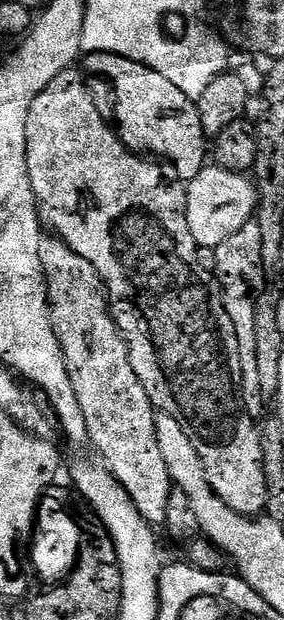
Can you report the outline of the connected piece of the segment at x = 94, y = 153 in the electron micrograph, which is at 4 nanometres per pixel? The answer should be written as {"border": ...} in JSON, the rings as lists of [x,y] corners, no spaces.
{"border":[[[78,69],[63,70],[36,96],[29,108],[29,116],[25,124],[27,167],[29,168],[29,184],[33,188],[33,196],[36,206],[39,207],[42,225],[54,237],[60,238],[66,246],[73,248],[73,252],[77,252],[77,256],[81,256],[85,260],[89,260],[89,264],[93,264],[93,268],[99,274],[99,279],[107,287],[111,312],[115,315],[115,323],[118,324],[119,331],[127,340],[129,360],[133,364],[133,372],[137,372],[137,380],[141,380],[141,384],[156,411],[173,416],[173,420],[177,420],[177,424],[181,424],[185,436],[189,436],[189,440],[193,440],[193,448],[197,448],[197,452],[203,458],[205,476],[216,496],[225,500],[225,504],[229,504],[229,508],[233,508],[233,512],[248,516],[262,515],[267,509],[268,487],[265,468],[262,464],[261,443],[258,439],[259,426],[256,419],[244,406],[241,397],[243,381],[241,380],[241,356],[237,352],[237,332],[233,332],[233,320],[229,320],[229,312],[225,312],[222,297],[214,296],[215,298],[211,298],[210,292],[195,279],[194,272],[187,267],[186,260],[179,255],[178,246],[183,241],[186,243],[191,236],[184,199],[180,195],[178,198],[163,183],[162,176],[149,163],[142,162],[139,159],[142,157],[136,151],[128,150],[118,133],[110,125],[107,127],[103,123],[103,118],[99,115],[98,108],[95,107],[95,98],[87,91],[87,86],[83,83],[82,77],[84,78],[84,75]]]}

